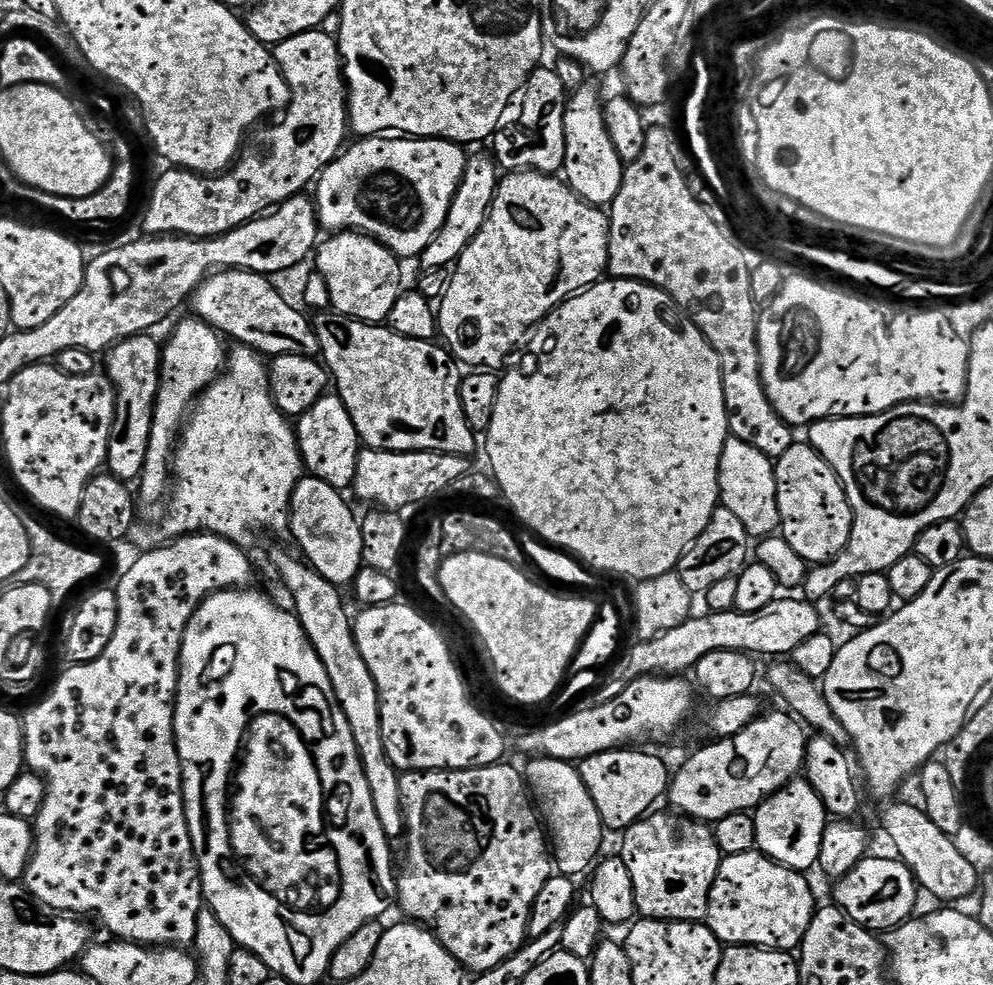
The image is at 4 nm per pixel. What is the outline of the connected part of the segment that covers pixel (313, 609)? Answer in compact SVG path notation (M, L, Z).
M276 548L269 554L268 560L276 567L281 582L288 587L292 595L291 607L300 619L302 630L314 646L322 666L326 666L330 686L334 686L334 698L338 698L338 706L342 706L342 714L346 714L346 722L350 722L350 734L354 734L354 746L358 746L358 758L366 774L366 783L370 785L374 814L378 814L378 822L382 822L382 830L388 835L389 841L403 841L406 833L400 789L401 773L386 754L378 686L374 682L374 674L370 674L370 666L366 666L366 658L362 658L362 650L358 650L353 617L350 612L348 616L344 596L340 593L343 591L337 585L326 582L326 578L315 572L311 564L293 552Z

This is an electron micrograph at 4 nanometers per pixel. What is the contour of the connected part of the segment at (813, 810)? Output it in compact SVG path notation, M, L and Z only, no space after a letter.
M797 778L789 782L781 792L775 792L763 800L755 809L756 848L765 856L776 860L782 866L792 868L795 872L807 873L808 868L815 869L820 862L822 838L828 829L830 817L822 806L822 798L807 780Z

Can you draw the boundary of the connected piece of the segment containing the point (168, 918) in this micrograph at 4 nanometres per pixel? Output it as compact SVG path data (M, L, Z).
M193 532L190 536L178 536L175 540L167 541L160 545L159 548L149 548L139 553L140 557L125 570L120 576L120 581L114 584L114 591L118 598L118 626L114 630L114 638L110 638L110 646L106 646L106 650L102 650L102 654L98 658L94 658L94 662L86 662L85 664L73 664L65 667L65 672L56 680L56 685L52 688L52 693L45 700L40 700L28 713L23 713L22 723L24 725L24 762L25 765L36 775L44 777L48 789L46 790L46 798L42 802L42 810L36 815L34 827L36 829L36 841L34 842L34 850L32 857L28 863L28 869L23 878L23 885L28 889L29 894L53 912L61 914L71 914L77 918L89 918L88 916L97 916L100 924L109 932L109 937L115 938L120 942L131 942L134 944L143 944L145 946L192 946L196 943L196 930L198 928L198 914L201 908L205 907L204 887L200 885L200 864L196 860L196 851L192 845L190 838L190 830L188 829L188 819L186 818L186 810L184 809L184 772L180 769L180 755L176 749L176 731L174 730L174 714L176 713L176 687L180 681L180 651L182 650L182 638L186 634L186 626L190 622L190 618L198 610L198 606L208 596L212 596L215 592L226 592L229 590L244 590L249 587L248 584L252 580L252 560L247 556L245 549L239 544L230 542L221 536L215 536L209 532Z

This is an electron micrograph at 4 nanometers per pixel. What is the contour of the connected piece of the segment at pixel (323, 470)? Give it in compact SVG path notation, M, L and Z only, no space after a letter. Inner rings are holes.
M325 394L318 402L314 402L314 406L310 406L310 410L306 410L306 414L298 417L294 427L307 475L316 476L341 490L351 489L362 445L358 430L354 430L354 422L339 396Z

